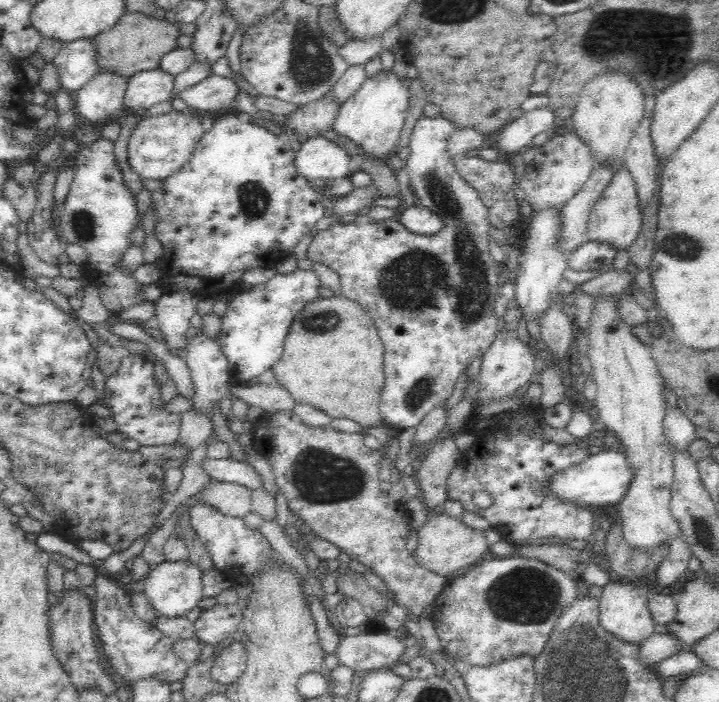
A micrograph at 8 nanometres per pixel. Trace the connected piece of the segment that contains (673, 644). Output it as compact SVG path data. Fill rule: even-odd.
M652 633L638 646L636 659L640 663L644 663L644 665L654 666L657 662L681 652L682 645L680 645L680 641L676 637L672 637L670 633Z

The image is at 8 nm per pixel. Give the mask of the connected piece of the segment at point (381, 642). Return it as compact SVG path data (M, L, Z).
M387 631L340 637L335 655L340 664L354 672L390 668L401 662L407 639L396 638Z

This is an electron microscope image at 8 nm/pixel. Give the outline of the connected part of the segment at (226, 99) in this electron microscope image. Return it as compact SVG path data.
M210 74L198 84L185 88L179 94L179 98L198 111L214 111L234 107L236 92L236 83L230 78Z

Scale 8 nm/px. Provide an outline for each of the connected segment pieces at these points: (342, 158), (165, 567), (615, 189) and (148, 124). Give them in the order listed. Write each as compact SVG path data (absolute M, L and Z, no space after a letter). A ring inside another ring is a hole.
M321 135L296 145L294 167L312 184L349 177L355 171L346 150Z
M189 559L174 562L164 560L152 566L152 571L145 580L143 593L159 615L185 616L202 600L202 569Z
M625 166L614 171L612 180L610 180L602 193L601 198L591 208L585 232L586 240L612 245L616 252L618 250L627 250L638 238L643 219L640 216L636 183L634 183L630 171Z
M172 110L163 115L141 115L126 144L128 166L141 179L163 181L191 159L196 143L204 133L200 120L183 114L182 111Z

